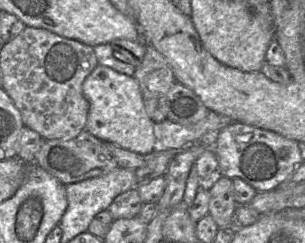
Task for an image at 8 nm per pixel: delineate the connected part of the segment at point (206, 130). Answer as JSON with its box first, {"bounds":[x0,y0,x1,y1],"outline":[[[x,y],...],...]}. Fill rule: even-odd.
{"bounds":[154,112,233,151],"outline":[[[210,112],[201,121],[190,124],[180,125],[165,119],[154,124],[154,135],[157,147],[169,151],[180,151],[185,147],[215,138],[218,132],[233,122],[230,118]]]}

